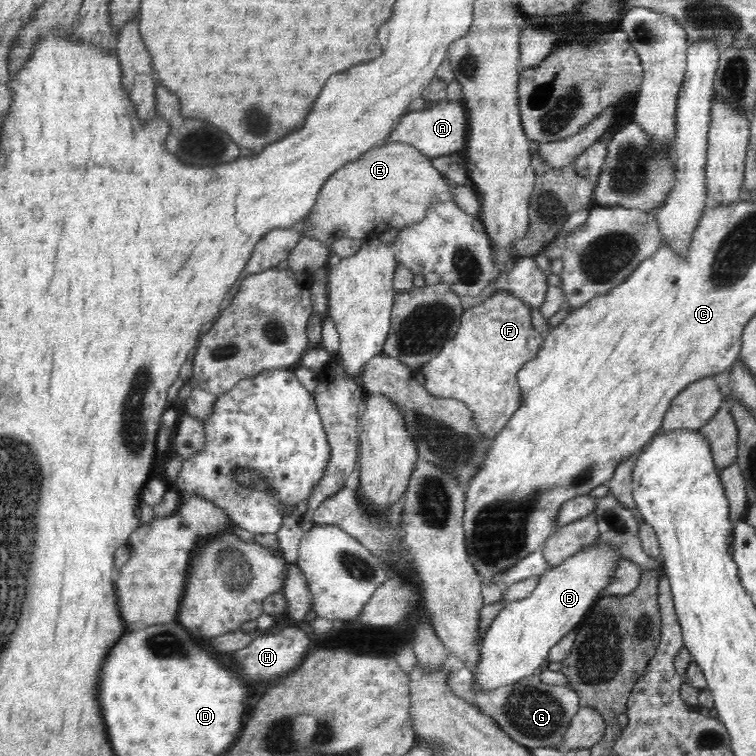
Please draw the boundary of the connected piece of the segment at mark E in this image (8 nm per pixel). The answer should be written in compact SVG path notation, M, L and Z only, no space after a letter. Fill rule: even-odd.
M388 142L364 152L326 180L301 233L328 246L339 238L377 238L390 228L402 229L424 220L426 208L434 202L455 201L451 188L451 182L415 146Z

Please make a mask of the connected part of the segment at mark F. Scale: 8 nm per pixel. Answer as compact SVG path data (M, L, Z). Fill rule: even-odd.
M504 287L478 306L466 308L453 339L430 362L414 370L414 383L422 385L432 396L461 400L474 417L478 434L493 440L522 405L517 373L545 343L545 338L532 325L531 311Z

